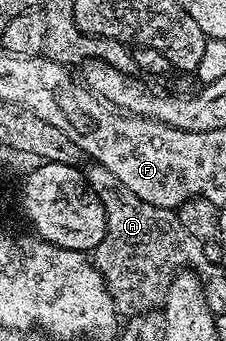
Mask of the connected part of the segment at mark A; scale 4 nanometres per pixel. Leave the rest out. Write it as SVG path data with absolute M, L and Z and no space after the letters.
M88 164L87 167L91 171L91 178L87 183L89 185L95 181L95 186L91 189L97 196L103 193L99 201L103 204L104 215L107 217L105 239L101 239L101 243L93 251L93 260L96 269L103 276L109 295L115 301L115 308L120 314L127 313L126 315L158 310L164 304L171 278L179 270L187 267L189 262L204 261L206 256L195 244L195 240L187 234L185 227L181 227L181 219L175 209L157 207L153 203L145 203L145 199L135 201L137 195L133 195L133 191L129 191L119 181L111 181L111 193L115 193L115 197L107 197L107 189L103 189L103 181L99 181L99 173L95 173L92 164Z

